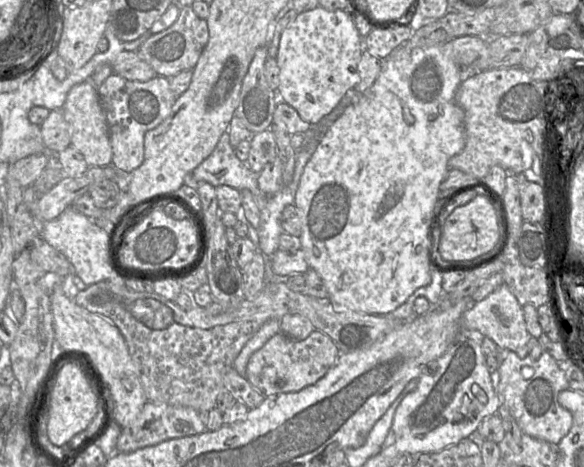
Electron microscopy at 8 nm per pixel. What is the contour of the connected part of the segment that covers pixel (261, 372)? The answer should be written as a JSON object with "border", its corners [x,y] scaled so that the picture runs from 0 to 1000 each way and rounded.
{"border":[[[539,704],[521,728],[507,728],[476,711],[428,762],[420,809],[454,852],[509,839],[557,805],[582,756],[572,730],[548,707]]]}

